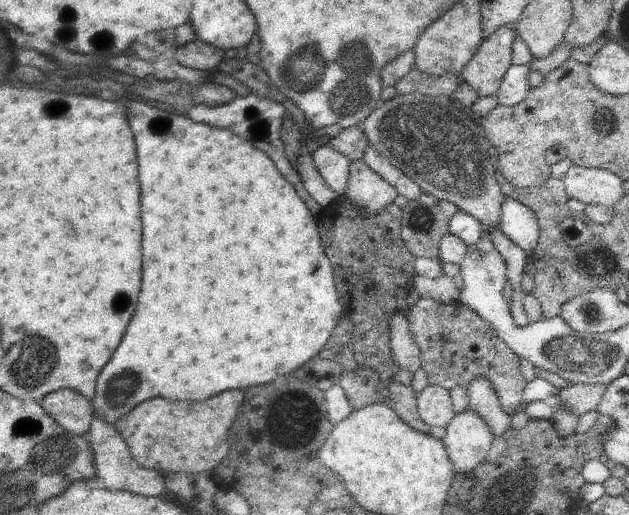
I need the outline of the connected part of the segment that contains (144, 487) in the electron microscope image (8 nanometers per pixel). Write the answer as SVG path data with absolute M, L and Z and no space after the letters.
M93 416L90 426L91 438L89 444L94 450L94 463L97 470L97 478L105 482L107 490L129 490L133 494L144 497L158 497L164 490L165 477L156 470L146 469L139 466L131 456L129 446L122 439L122 436L113 425L106 422L105 419L99 419Z

